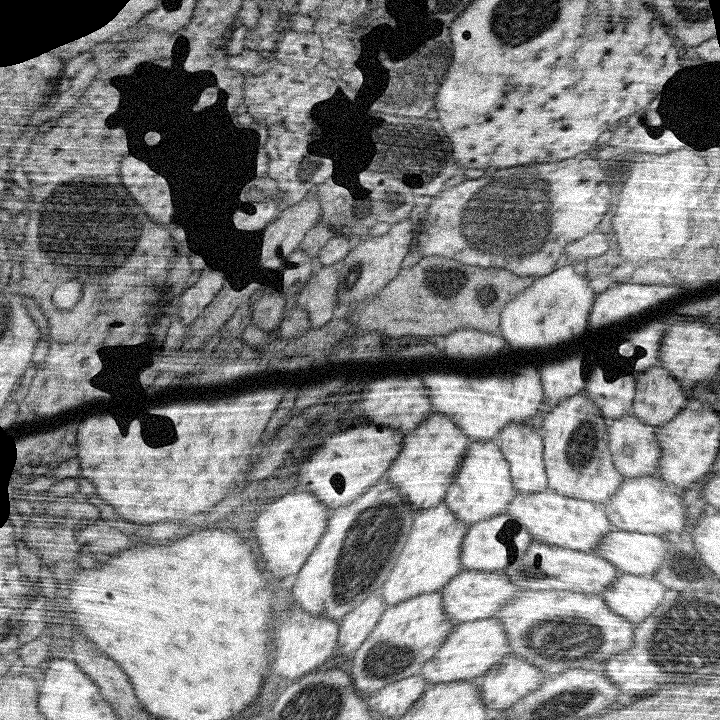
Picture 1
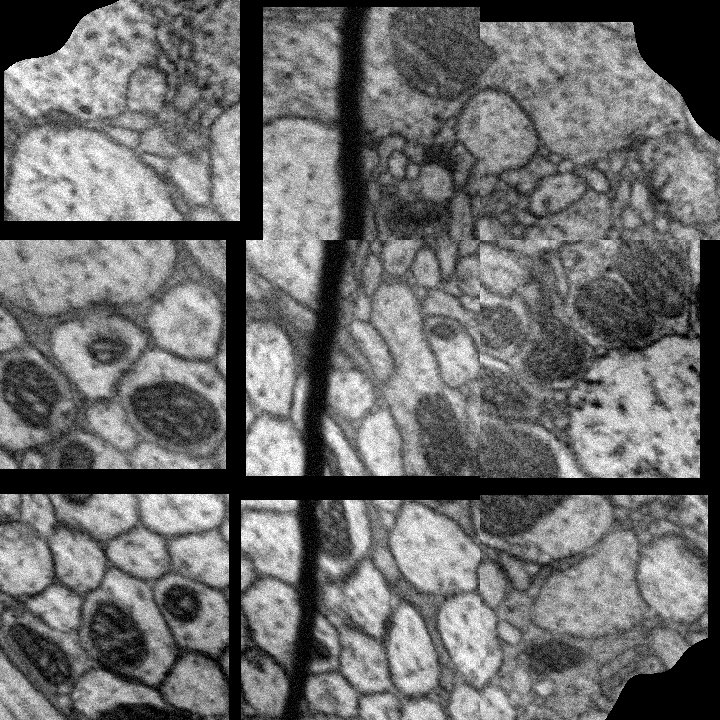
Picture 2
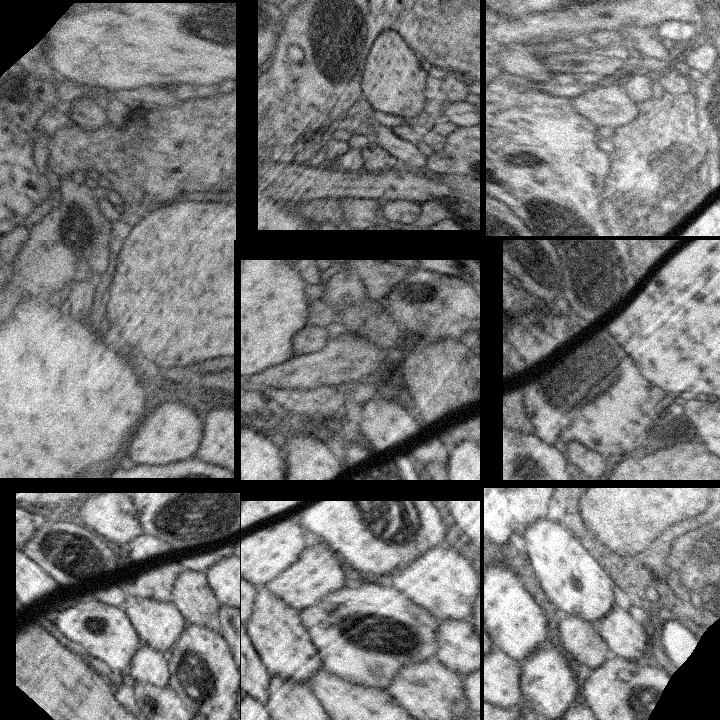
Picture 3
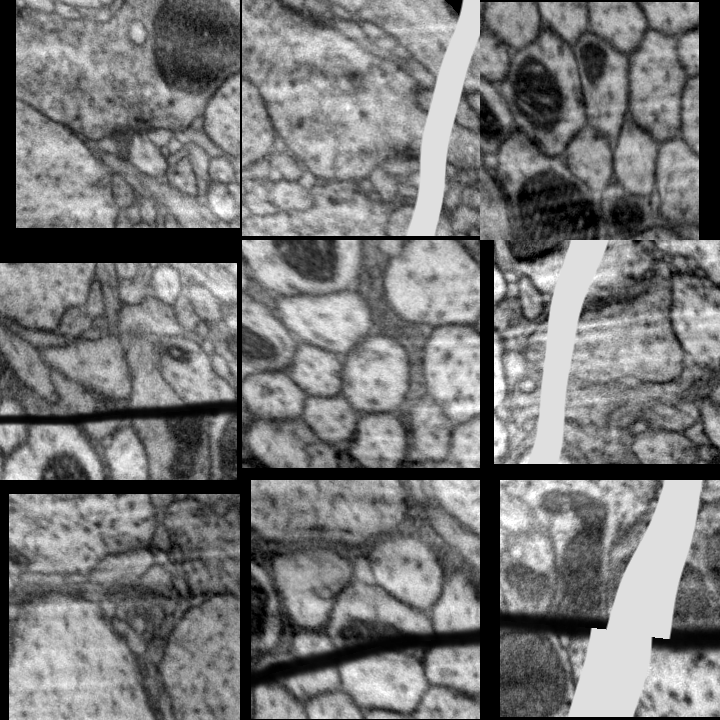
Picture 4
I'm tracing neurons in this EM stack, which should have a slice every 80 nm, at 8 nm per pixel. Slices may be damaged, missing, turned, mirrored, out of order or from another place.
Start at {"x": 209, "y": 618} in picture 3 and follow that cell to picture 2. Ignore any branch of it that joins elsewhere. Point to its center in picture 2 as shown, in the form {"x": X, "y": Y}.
{"x": 139, "y": 553}

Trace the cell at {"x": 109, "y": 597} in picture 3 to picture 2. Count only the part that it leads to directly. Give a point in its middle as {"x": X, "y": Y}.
{"x": 36, "y": 511}

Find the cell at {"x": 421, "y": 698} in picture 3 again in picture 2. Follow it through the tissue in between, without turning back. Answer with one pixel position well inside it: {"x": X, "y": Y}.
{"x": 326, "y": 694}

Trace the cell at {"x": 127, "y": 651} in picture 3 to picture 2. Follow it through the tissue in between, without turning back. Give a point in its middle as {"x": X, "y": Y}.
{"x": 19, "y": 563}

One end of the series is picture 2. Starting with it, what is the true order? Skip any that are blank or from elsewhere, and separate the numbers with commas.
2, 4, 1, 3

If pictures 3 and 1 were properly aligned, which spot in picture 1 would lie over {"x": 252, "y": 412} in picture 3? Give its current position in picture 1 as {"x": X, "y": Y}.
{"x": 320, "y": 429}

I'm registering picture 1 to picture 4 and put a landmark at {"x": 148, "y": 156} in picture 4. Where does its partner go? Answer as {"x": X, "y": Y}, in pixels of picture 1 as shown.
{"x": 198, "y": 298}

